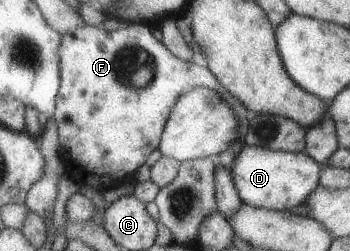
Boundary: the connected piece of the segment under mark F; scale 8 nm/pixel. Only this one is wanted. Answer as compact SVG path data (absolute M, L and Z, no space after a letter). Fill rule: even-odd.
M146 22L128 23L125 28L113 30L112 32L105 31L104 29L94 28L88 25L82 25L60 36L60 44L58 47L58 62L60 73L60 86L58 89L57 97L55 98L54 109L54 124L58 135L58 158L62 163L63 169L71 180L77 184L87 184L99 192L103 192L106 188L119 184L131 174L134 174L138 167L141 167L151 152L158 148L160 142L160 135L163 131L163 126L167 121L168 115L171 113L175 102L179 96L187 93L194 87L203 86L207 89L212 89L220 95L220 98L231 108L234 113L235 119L238 121L237 131L239 138L245 135L248 121L253 113L247 111L217 80L211 75L211 72L205 67L205 64L200 59L195 59L190 62L182 62L175 56L172 56L165 46L159 40L153 38L151 30L149 30Z

